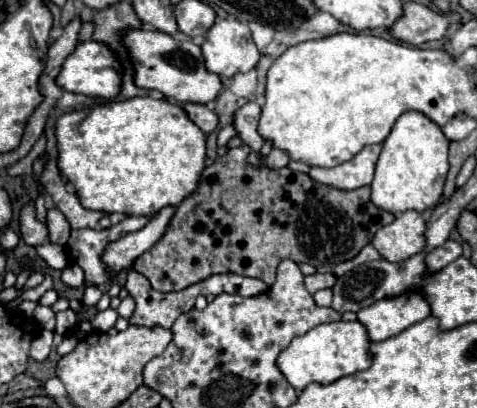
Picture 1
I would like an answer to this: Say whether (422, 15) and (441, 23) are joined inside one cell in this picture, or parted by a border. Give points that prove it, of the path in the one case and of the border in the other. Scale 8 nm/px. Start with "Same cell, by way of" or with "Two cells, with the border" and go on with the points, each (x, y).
Same cell, by way of (432, 15)

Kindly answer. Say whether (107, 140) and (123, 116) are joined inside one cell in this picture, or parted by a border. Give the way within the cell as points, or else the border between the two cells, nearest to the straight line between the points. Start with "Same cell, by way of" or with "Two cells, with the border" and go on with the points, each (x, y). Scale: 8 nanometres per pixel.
Same cell, by way of (111, 128)

